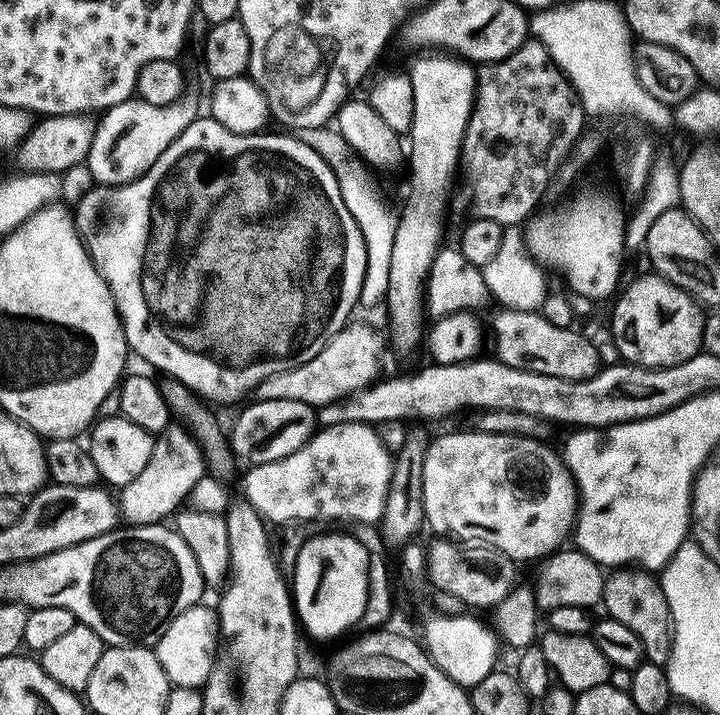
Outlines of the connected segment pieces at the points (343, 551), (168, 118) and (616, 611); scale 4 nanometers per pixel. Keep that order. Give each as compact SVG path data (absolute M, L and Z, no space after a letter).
M352 534L305 539L297 556L294 571L296 573L290 576L290 591L294 597L294 611L303 631L305 628L310 635L317 636L320 640L332 640L363 621L369 600L368 551Z
M139 98L122 102L118 106L107 109L99 117L94 142L88 151L86 168L92 171L92 176L96 179L93 181L97 185L119 186L121 184L131 184L139 176L143 176L145 172L148 172L150 166L154 166L154 162L158 162L158 158L164 153L166 146L170 146L170 142L174 142L178 138L178 134L182 134L182 130L186 130L186 126L191 124L193 119L193 113L188 113L184 106L180 104L150 106L150 102Z
M616 570L607 577L606 595L602 601L611 619L622 622L622 626L630 626L634 634L644 643L644 655L647 663L667 665L672 659L672 615L666 602L664 589L659 579L648 570Z

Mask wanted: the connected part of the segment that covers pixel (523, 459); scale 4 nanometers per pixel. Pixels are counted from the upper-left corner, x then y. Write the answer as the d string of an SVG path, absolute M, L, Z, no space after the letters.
M477 430L470 432L448 432L445 436L440 436L436 441L434 439L427 445L427 452L424 453L422 461L422 473L424 475L424 495L423 495L423 519L427 527L430 526L434 531L440 532L445 528L457 541L464 540L485 540L497 552L502 552L510 557L511 560L523 562L523 560L536 560L539 556L547 557L553 553L564 535L573 531L576 523L576 514L578 511L578 493L576 491L576 481L573 480L571 472L568 471L568 465L564 463L559 455L556 456L543 444L539 438L531 436L504 435L502 433L484 433Z

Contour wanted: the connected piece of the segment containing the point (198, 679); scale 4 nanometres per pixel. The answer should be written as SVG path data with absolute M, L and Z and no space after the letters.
M197 606L178 614L155 641L154 651L162 670L168 675L169 685L177 688L200 688L208 683L220 638L220 622L215 607Z

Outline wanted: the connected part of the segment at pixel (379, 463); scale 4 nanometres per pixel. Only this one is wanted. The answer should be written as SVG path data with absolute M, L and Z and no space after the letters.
M339 424L338 426L330 426L329 428L321 427L319 431L313 435L312 439L307 440L303 446L299 448L294 454L290 454L286 458L282 458L281 460L275 460L274 462L270 462L269 464L258 464L247 469L248 473L244 476L244 496L243 498L246 501L246 504L256 511L257 514L263 516L265 521L271 522L272 520L276 524L280 524L279 526L288 526L293 522L298 522L294 520L352 520L351 523L353 525L367 524L367 525L379 525L385 513L389 511L390 506L388 506L388 491L392 488L392 456L388 453L388 448L384 445L384 440L379 436L377 429L373 427L371 424Z

